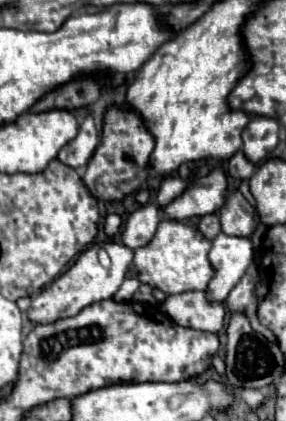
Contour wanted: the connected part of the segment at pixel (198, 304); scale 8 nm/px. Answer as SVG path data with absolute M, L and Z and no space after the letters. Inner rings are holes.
M202 291L168 295L160 309L180 327L216 333L224 321L224 303L208 303Z

